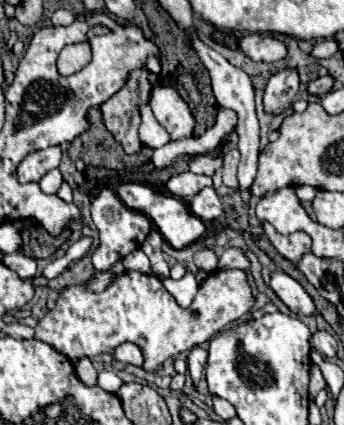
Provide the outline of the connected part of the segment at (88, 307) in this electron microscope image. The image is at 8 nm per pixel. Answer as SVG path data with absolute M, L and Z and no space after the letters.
M216 270L212 272L202 284L200 290L192 302L190 308L180 308L176 300L170 296L170 292L162 286L162 282L156 276L148 276L142 272L122 272L120 276L114 276L112 282L104 288L104 292L92 292L86 284L68 286L60 292L54 310L48 310L42 320L36 324L36 338L54 346L58 352L68 356L70 360L76 358L92 358L97 354L112 353L122 342L132 342L142 348L144 354L144 370L156 370L164 360L172 358L172 354L180 354L186 350L192 350L194 346L200 346L208 342L216 332L220 332L226 324L238 320L242 314L250 312L254 304L254 298L250 294L250 286L246 280L246 274L242 270Z

